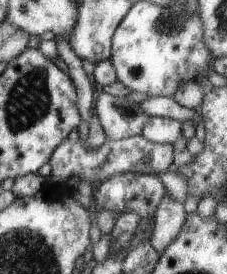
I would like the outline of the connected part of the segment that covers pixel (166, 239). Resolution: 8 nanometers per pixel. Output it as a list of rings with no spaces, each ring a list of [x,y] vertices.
[[[166,193],[155,212],[155,228],[153,228],[150,238],[152,248],[155,248],[160,255],[177,238],[185,218],[184,204],[177,202]]]

